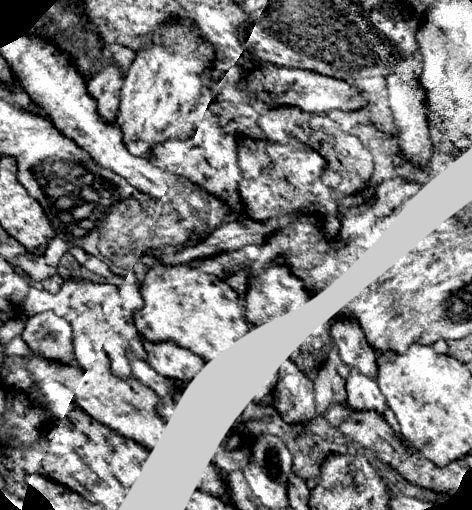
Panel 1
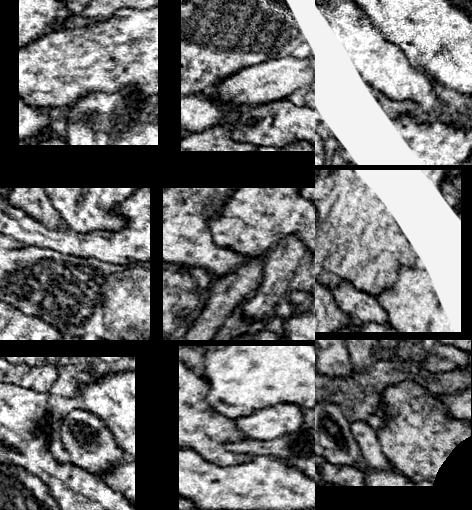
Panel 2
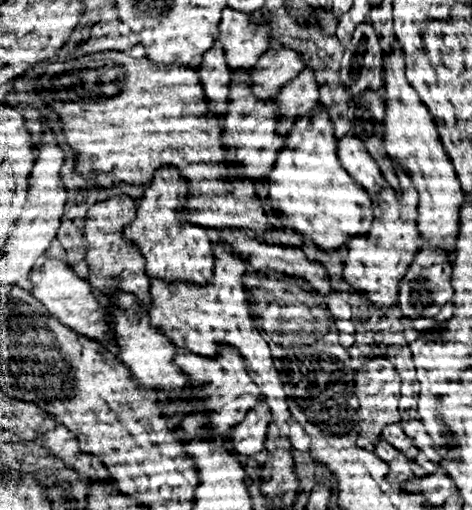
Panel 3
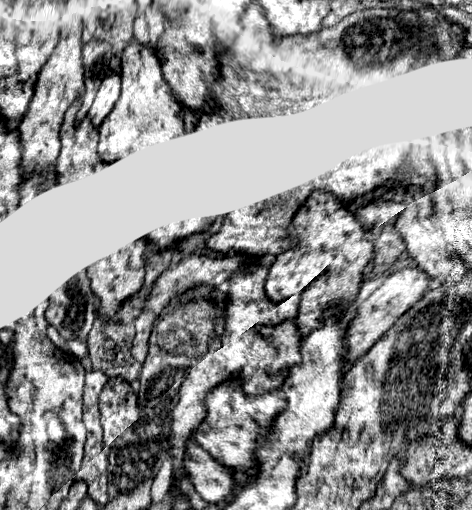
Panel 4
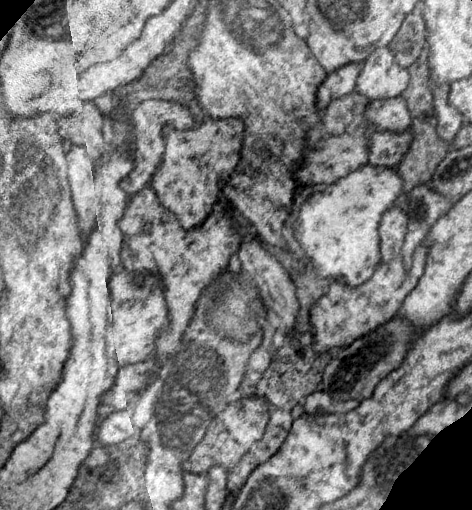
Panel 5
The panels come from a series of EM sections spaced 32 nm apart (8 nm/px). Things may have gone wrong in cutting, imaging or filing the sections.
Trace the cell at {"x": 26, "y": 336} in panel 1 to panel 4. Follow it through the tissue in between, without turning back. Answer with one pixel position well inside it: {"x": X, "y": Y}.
{"x": 70, "y": 306}

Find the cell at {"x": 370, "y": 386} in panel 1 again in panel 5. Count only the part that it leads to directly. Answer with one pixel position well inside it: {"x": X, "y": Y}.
{"x": 380, "y": 77}

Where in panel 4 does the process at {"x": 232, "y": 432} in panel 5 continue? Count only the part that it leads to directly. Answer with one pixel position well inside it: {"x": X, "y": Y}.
{"x": 117, "y": 403}

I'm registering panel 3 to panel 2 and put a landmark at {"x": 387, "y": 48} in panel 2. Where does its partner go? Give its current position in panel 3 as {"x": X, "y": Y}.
{"x": 21, "y": 221}

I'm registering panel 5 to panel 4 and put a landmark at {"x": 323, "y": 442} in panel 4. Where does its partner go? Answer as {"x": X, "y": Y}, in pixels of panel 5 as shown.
{"x": 67, "y": 327}

